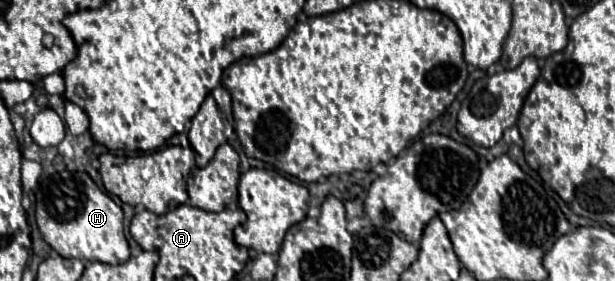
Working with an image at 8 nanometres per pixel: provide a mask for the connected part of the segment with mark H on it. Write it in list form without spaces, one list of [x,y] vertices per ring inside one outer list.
[[[59,172],[41,178],[35,202],[37,226],[43,240],[63,258],[123,264],[131,256],[123,232],[123,210],[85,172]]]

